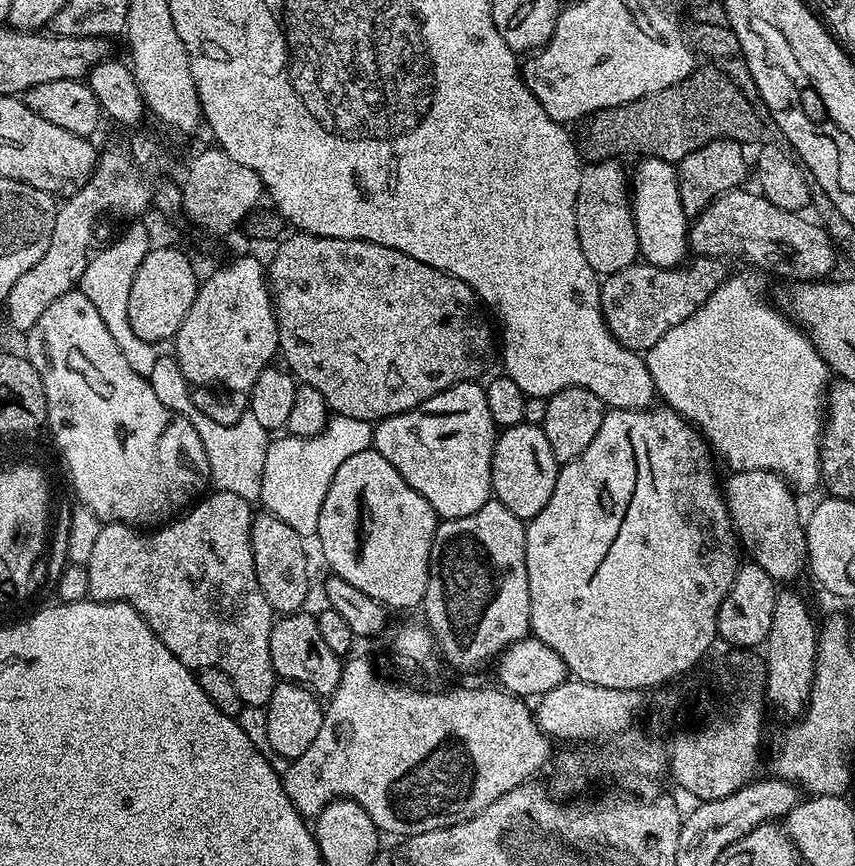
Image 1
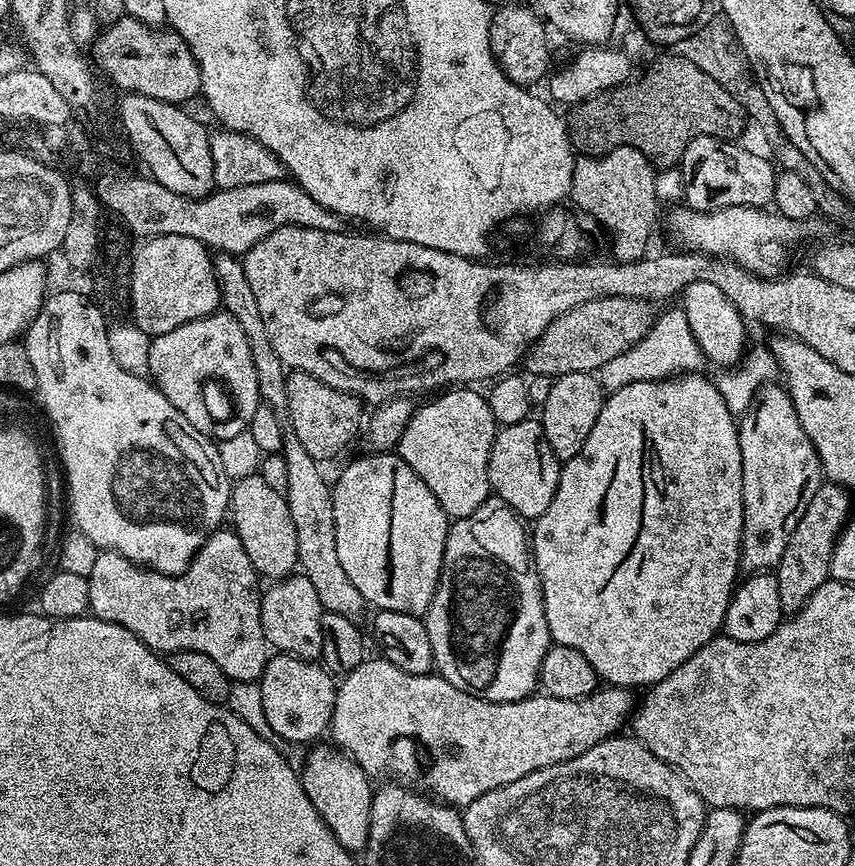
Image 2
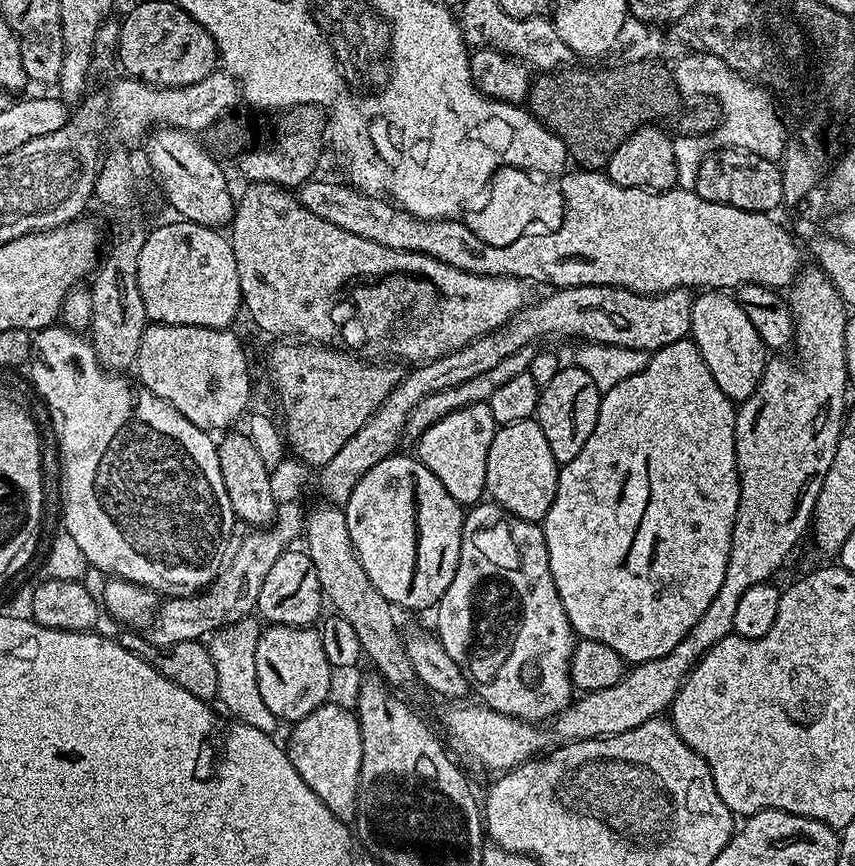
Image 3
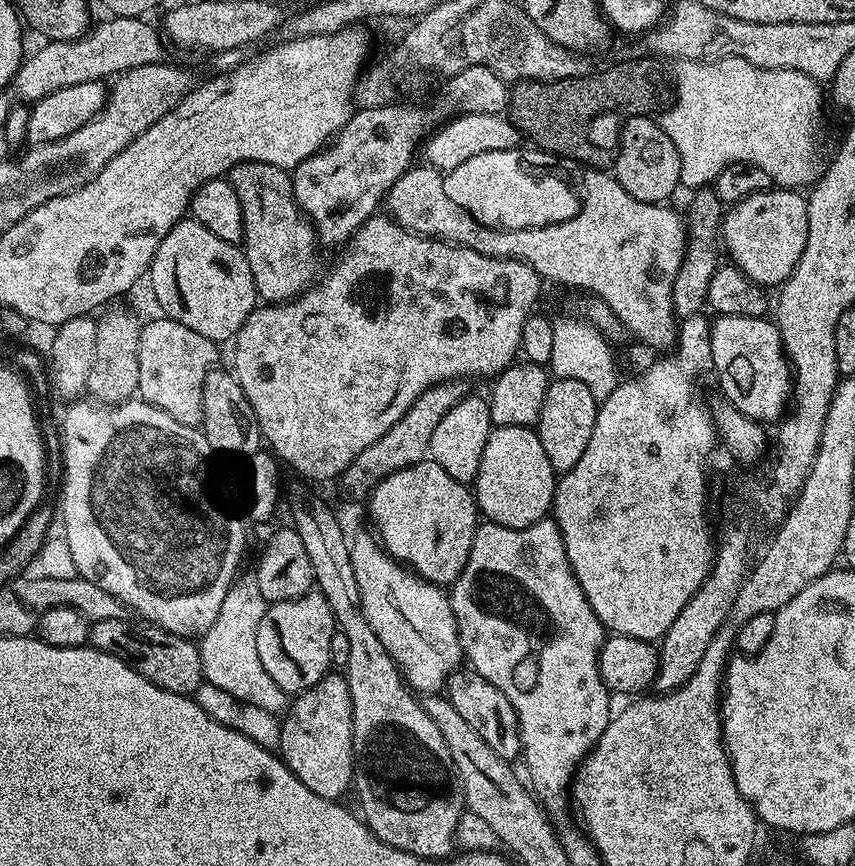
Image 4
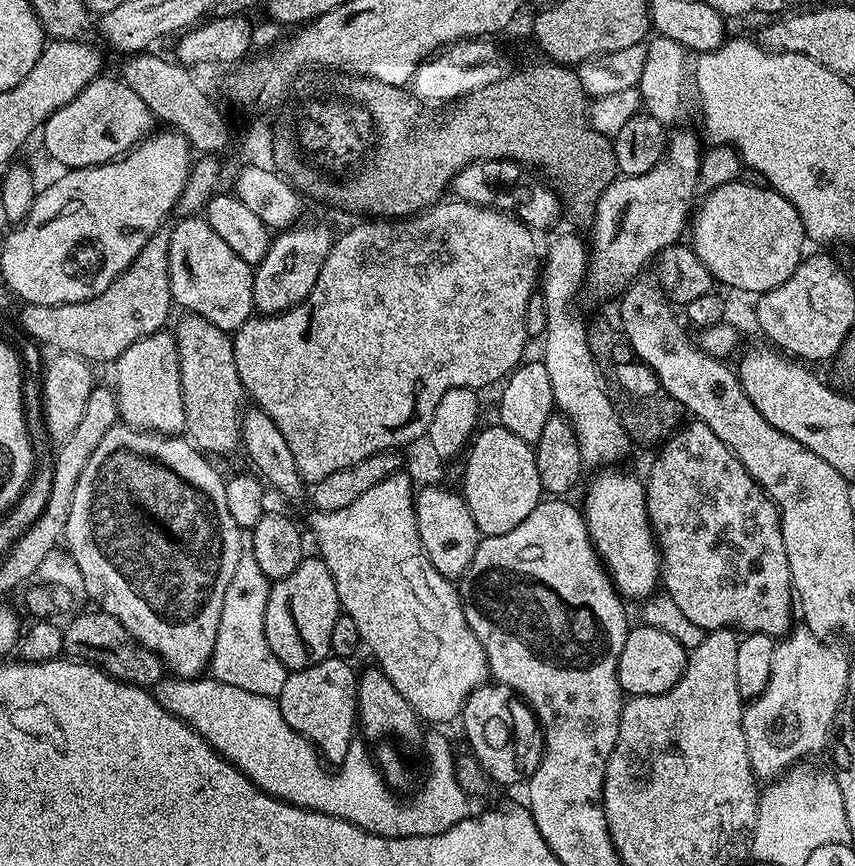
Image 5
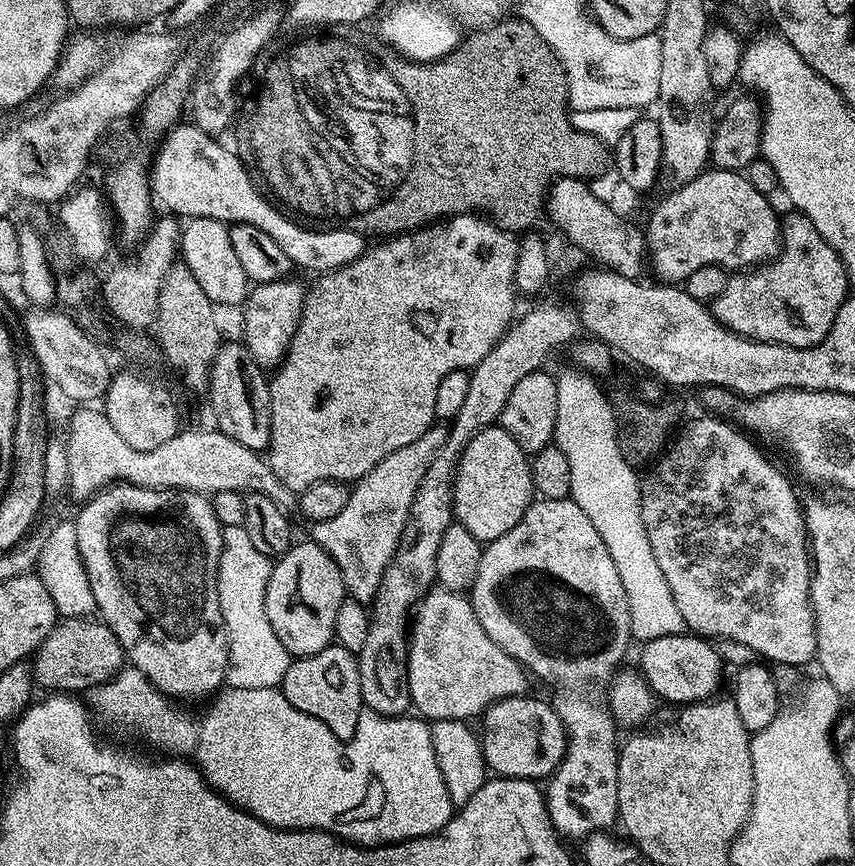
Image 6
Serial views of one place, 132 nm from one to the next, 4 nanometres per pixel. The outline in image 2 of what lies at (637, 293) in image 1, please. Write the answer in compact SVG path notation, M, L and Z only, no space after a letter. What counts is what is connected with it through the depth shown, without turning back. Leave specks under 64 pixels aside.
M594 298L594 302L582 302L566 314L546 326L544 333L534 341L523 357L523 367L528 367L527 375L565 376L575 372L599 373L610 358L626 354L630 346L637 344L652 329L653 305L638 298Z

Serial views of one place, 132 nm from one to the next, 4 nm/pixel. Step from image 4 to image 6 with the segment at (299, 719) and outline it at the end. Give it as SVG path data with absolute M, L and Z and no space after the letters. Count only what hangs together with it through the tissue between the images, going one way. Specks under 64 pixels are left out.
M333 642L327 648L318 650L318 654L293 659L284 675L282 691L290 706L330 726L330 730L340 740L354 738L358 730L358 714L365 706L360 681L360 661L353 653Z

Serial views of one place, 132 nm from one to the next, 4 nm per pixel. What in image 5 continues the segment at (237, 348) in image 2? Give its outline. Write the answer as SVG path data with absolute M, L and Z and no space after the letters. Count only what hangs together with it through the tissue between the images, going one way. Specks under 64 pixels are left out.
M161 330L134 342L114 361L114 391L120 420L141 432L161 432L178 436L186 429L186 410L182 406L182 378L178 366L178 346L171 331Z

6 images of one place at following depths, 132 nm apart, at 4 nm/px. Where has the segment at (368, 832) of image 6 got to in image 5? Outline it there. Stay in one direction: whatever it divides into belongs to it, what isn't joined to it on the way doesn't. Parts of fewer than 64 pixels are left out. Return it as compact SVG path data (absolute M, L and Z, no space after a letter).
M162 678L154 685L154 695L162 707L170 710L170 714L187 722L219 756L229 760L238 771L246 774L246 778L250 778L250 782L254 782L275 800L285 800L288 804L297 804L299 808L337 816L339 820L350 822L375 836L442 834L470 814L470 798L462 790L462 786L458 786L454 751L452 752L447 738L440 733L443 731L432 730L425 735L422 752L426 760L427 756L429 760L428 777L425 778L424 785L422 780L419 787L411 793L413 796L409 800L399 800L396 797L399 795L388 787L383 774L376 767L367 743L353 742L344 761L335 770L330 770L314 745L286 724L280 705L273 697L250 694L250 690L241 690L239 686L226 686L226 682L211 678Z

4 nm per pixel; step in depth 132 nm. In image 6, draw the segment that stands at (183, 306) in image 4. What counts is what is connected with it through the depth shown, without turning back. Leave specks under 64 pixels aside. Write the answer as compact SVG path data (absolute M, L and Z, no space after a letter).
M214 218L189 219L183 225L180 234L179 255L190 270L190 274L194 274L198 286L202 286L206 298L210 298L213 304L240 306L248 298L250 281L246 270L242 270L242 265L234 255L234 245L230 242L228 230L229 225L218 222Z

